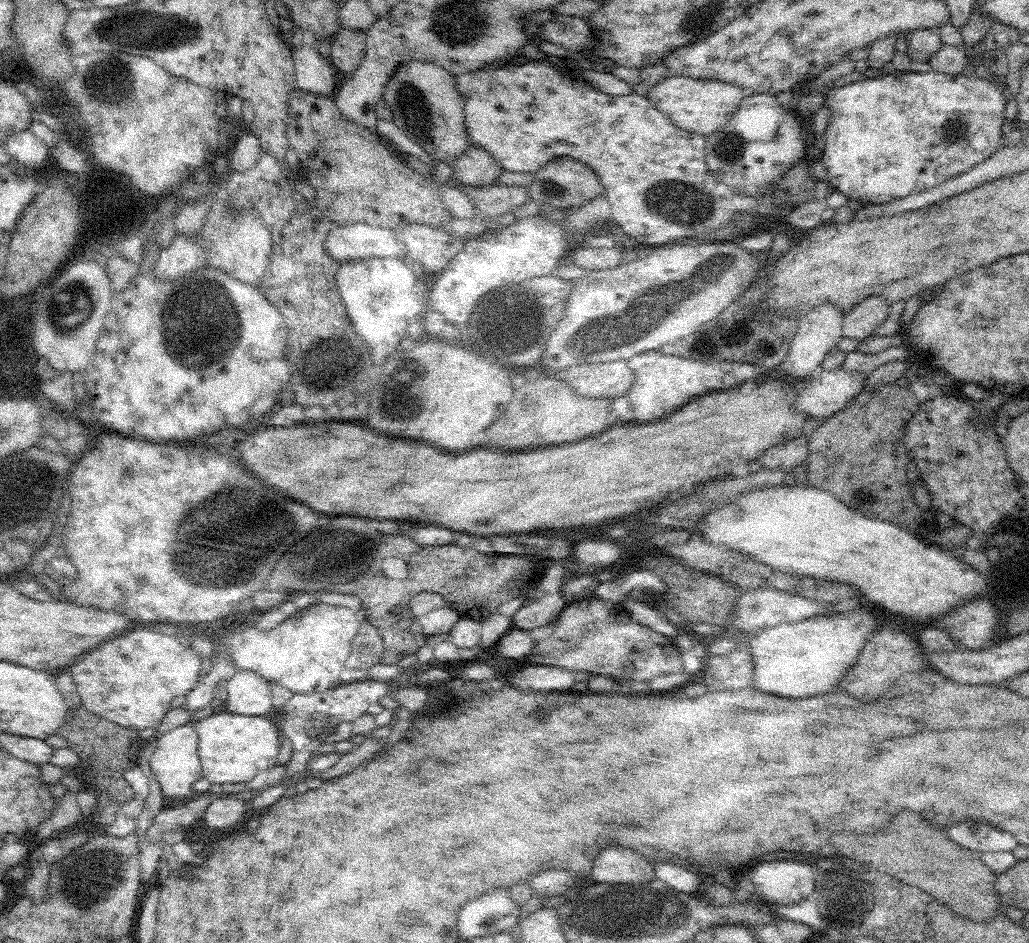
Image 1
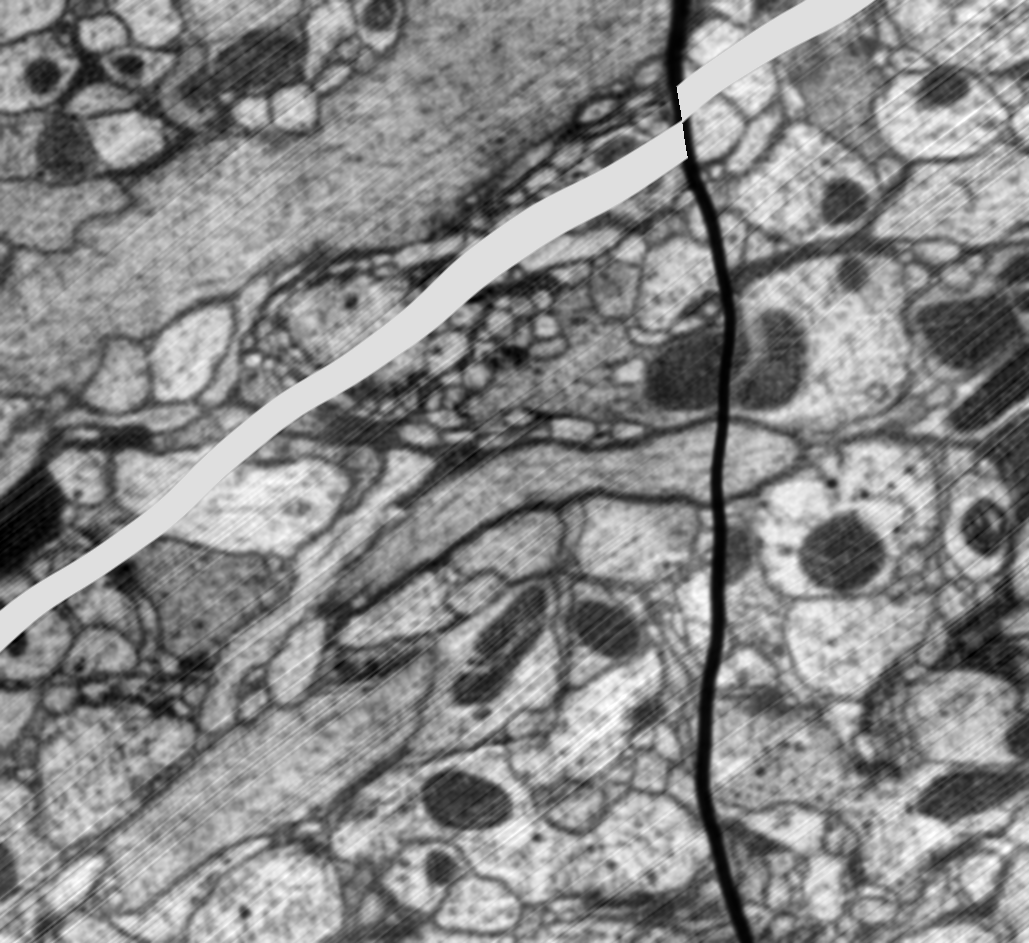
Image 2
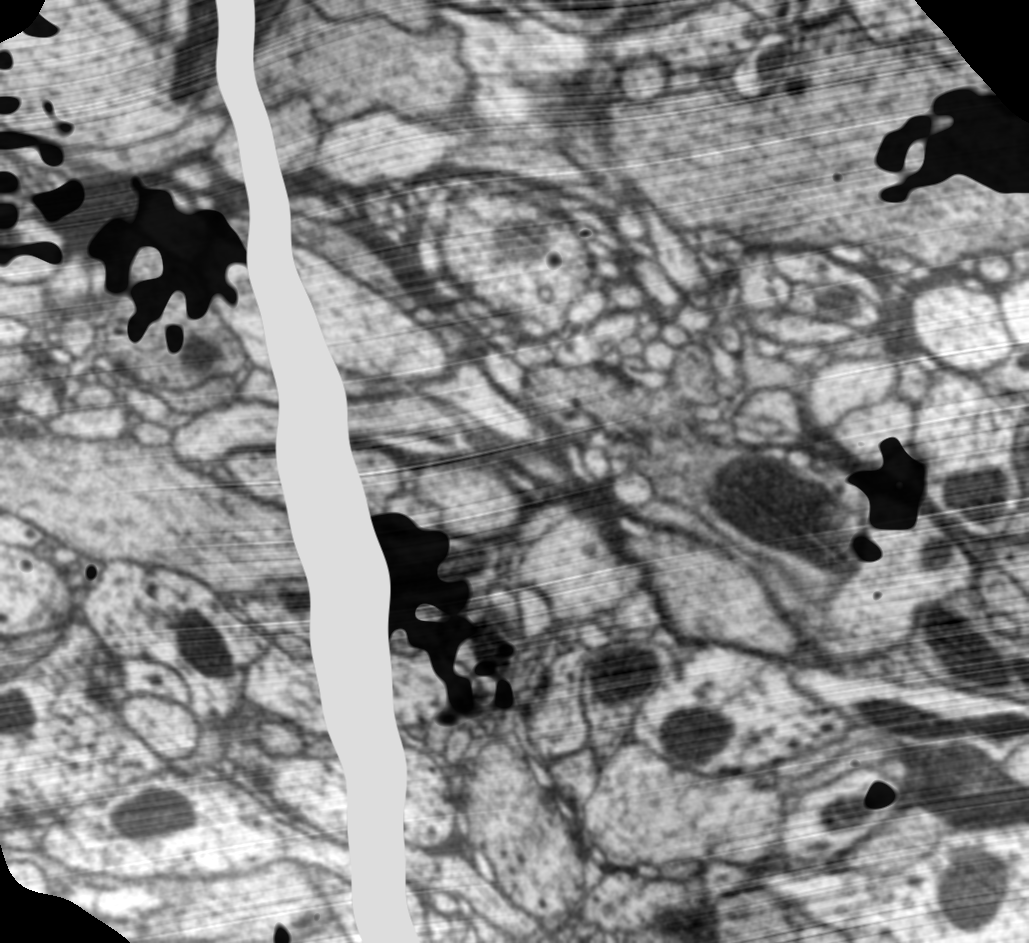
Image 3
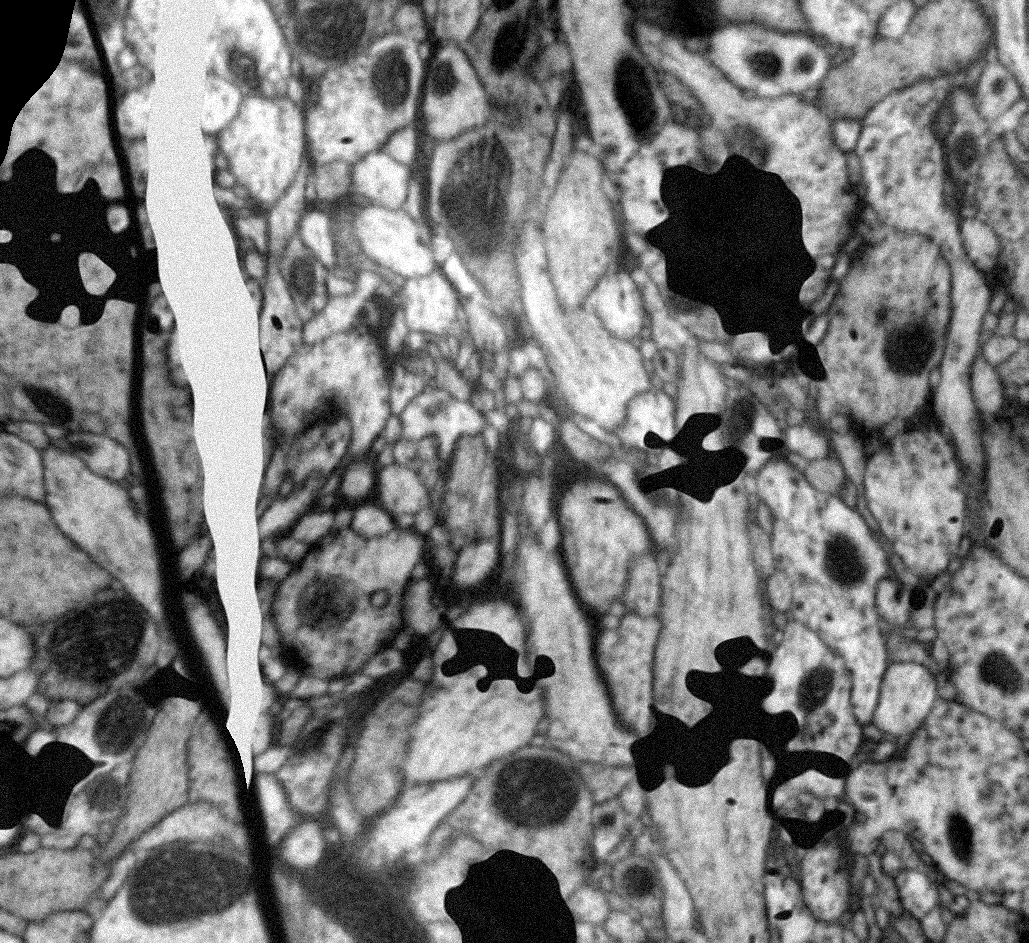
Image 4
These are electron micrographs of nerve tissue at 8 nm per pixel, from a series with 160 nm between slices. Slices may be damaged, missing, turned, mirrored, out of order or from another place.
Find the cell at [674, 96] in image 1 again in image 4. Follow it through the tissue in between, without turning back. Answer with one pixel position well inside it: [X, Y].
[908, 691]

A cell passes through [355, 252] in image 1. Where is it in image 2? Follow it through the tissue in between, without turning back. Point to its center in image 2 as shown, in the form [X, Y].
[747, 667]

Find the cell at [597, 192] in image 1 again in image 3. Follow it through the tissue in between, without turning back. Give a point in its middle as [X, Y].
[279, 740]

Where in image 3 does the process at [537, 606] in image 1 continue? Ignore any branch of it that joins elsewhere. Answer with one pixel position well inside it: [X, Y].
[588, 308]

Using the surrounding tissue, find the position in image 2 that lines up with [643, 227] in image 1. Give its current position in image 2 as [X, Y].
[501, 759]

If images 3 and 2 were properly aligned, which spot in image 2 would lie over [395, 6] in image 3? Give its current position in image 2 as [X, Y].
[125, 203]

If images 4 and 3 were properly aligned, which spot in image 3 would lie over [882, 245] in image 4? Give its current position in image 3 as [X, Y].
[579, 871]

